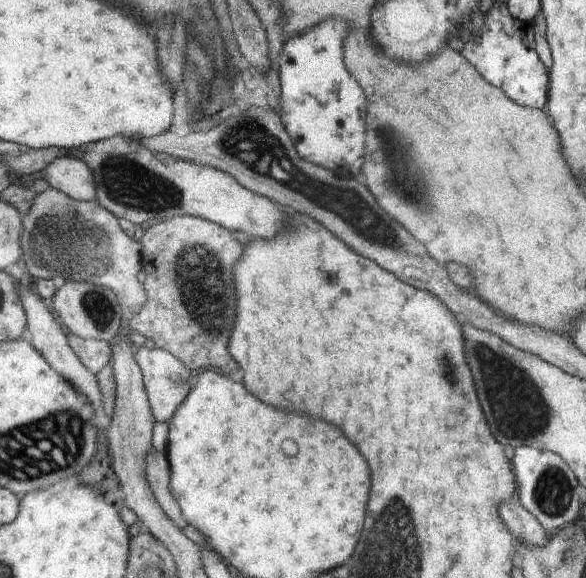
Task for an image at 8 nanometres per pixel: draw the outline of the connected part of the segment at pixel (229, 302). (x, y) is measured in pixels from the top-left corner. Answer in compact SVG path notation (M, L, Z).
M174 216L170 219L163 220L145 232L140 232L138 241L141 245L142 261L144 261L144 263L152 263L156 269L152 271L152 275L146 275L148 279L146 278L143 283L143 288L147 295L146 303L143 304L141 310L136 312L124 326L120 325L119 331L122 328L128 328L130 331L132 329L138 331L140 335L152 339L156 348L162 348L169 354L177 357L189 370L198 369L201 371L202 369L215 369L216 371L220 371L220 369L222 369L220 372L226 376L236 373L236 371L238 371L238 363L236 363L236 361L230 357L230 353L228 353L228 339L230 339L230 333L232 333L232 327L234 327L234 319L236 319L236 311L234 311L234 309L236 309L236 291L234 291L234 279L232 279L232 265L242 257L242 244L238 243L238 240L236 240L226 228L194 216Z

